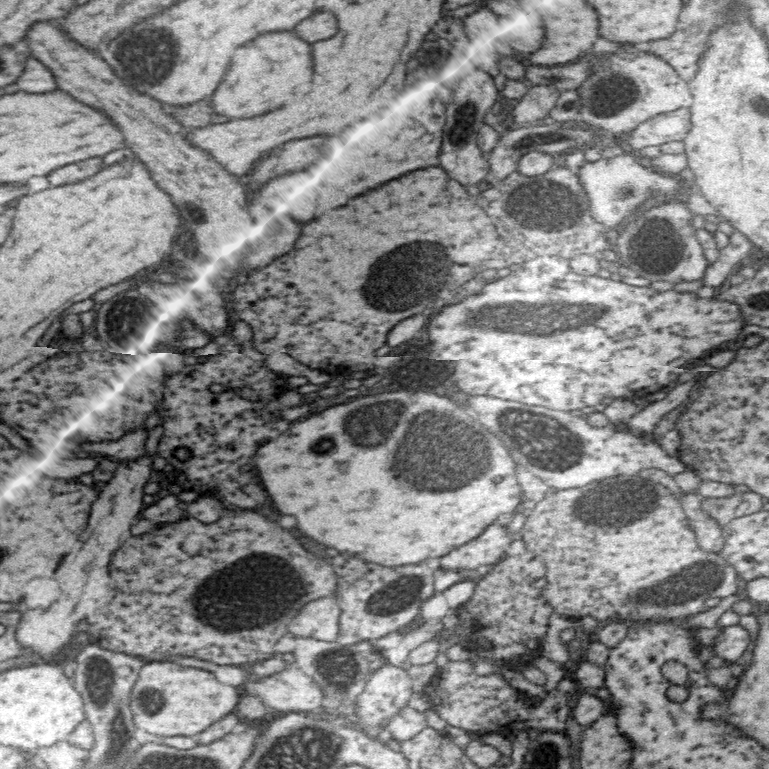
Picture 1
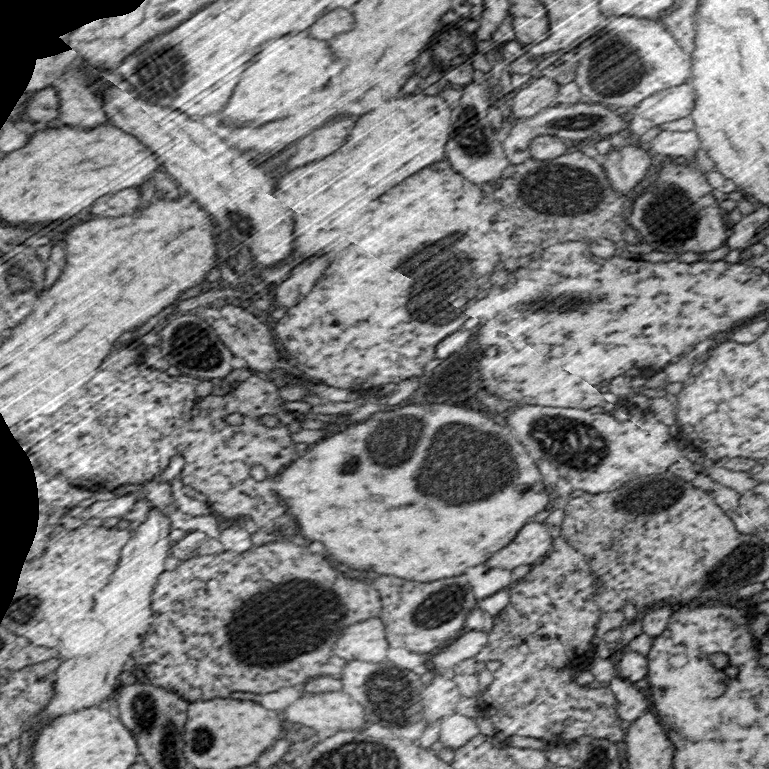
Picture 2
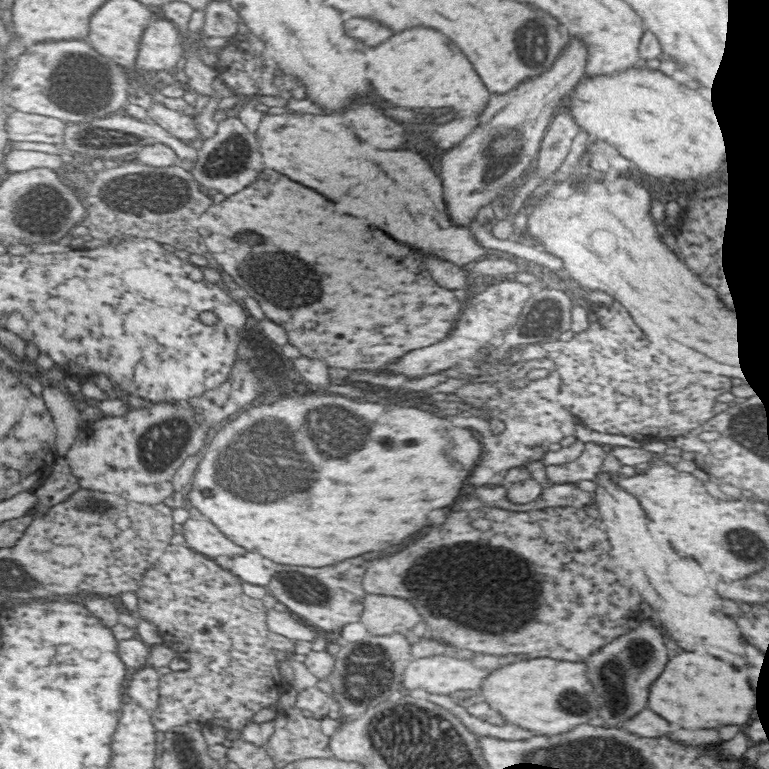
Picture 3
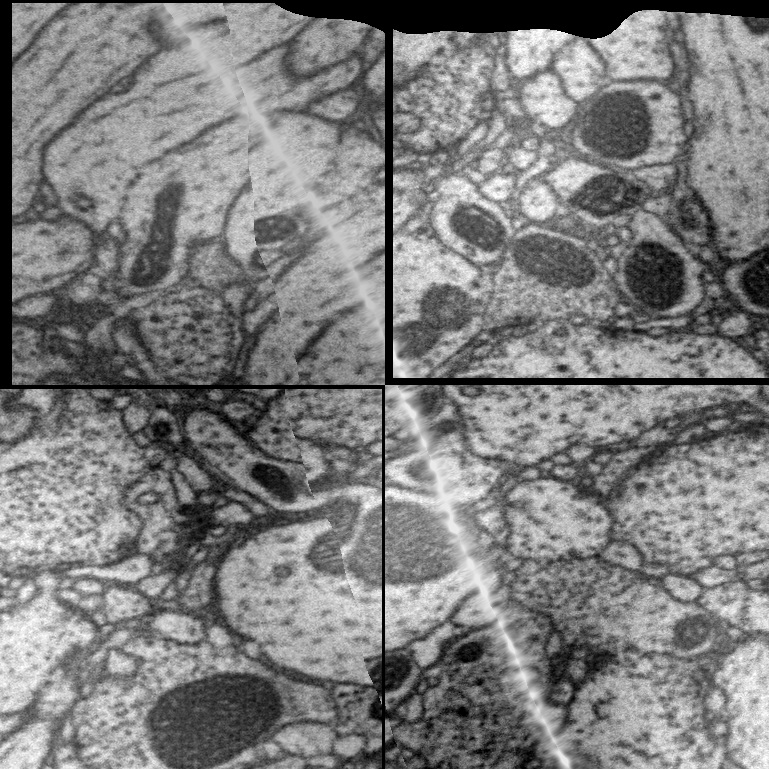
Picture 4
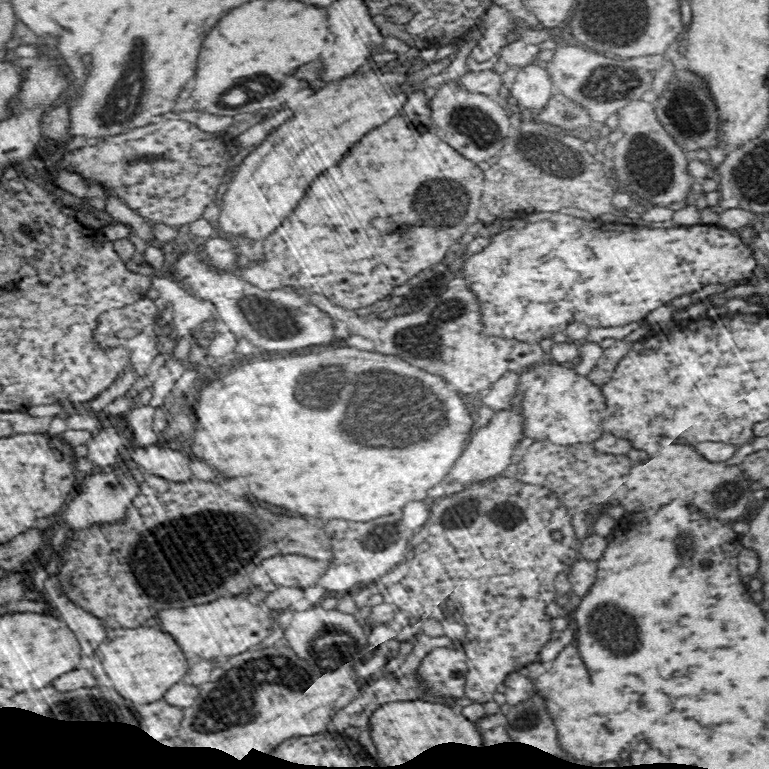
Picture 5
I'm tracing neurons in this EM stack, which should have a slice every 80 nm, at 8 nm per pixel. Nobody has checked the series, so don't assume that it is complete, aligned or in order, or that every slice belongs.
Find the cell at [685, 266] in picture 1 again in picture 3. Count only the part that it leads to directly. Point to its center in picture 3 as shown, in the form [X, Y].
[32, 209]

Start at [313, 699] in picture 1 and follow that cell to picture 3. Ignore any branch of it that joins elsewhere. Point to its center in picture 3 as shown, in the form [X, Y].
[441, 675]

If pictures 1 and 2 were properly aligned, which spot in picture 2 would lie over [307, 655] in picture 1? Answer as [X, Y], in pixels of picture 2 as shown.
[353, 675]

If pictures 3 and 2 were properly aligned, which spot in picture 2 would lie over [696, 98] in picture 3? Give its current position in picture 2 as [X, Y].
[2, 166]

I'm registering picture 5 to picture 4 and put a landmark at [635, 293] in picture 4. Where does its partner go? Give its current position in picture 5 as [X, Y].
[630, 184]

